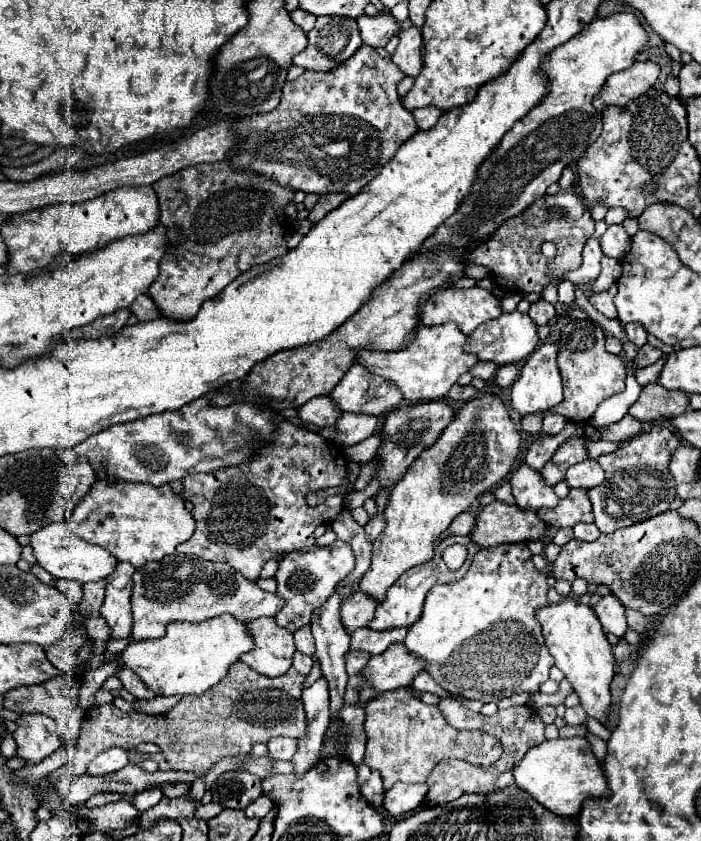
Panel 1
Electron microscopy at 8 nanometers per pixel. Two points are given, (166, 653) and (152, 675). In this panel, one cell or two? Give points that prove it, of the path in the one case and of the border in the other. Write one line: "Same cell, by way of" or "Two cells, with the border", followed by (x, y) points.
Same cell, by way of (160, 664)

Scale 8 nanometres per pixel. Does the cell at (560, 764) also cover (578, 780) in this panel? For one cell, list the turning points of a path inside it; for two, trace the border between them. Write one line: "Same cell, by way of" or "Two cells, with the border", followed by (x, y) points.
Same cell, by way of (561, 778)

